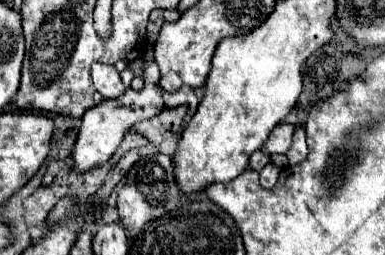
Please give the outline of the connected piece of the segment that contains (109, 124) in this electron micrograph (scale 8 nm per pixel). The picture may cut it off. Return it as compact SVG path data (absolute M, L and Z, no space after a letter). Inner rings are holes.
M147 59L145 61L143 79L145 79L145 89L143 91L125 91L121 97L105 99L99 105L95 105L89 111L85 111L85 115L81 119L83 123L81 123L73 153L71 153L71 159L73 159L71 169L73 169L73 173L85 173L89 169L105 165L109 161L109 157L117 151L117 147L123 141L123 135L127 133L129 127L133 127L137 121L155 117L157 113L161 113L165 109L163 97L157 91L159 69L157 69L157 61L155 59Z

